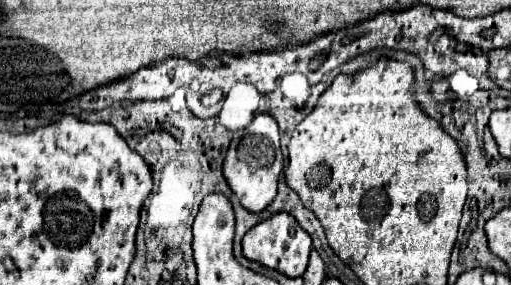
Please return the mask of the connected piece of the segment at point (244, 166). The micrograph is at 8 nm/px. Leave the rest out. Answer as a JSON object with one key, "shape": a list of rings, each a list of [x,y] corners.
{"shape":[[[257,114],[245,128],[241,140],[233,140],[223,162],[223,176],[241,206],[253,214],[263,212],[277,196],[277,180],[283,170],[283,154],[279,148],[279,128],[273,116]]]}

